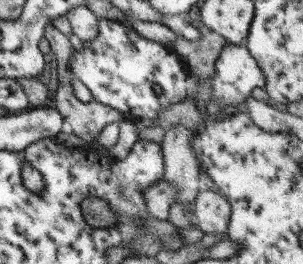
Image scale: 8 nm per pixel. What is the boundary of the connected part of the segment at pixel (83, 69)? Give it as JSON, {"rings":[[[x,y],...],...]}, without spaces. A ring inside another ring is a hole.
{"rings":[[[98,19],[98,38],[84,43],[81,51],[75,51],[67,65],[91,91],[93,100],[119,110],[127,121],[141,118],[156,119],[165,108],[189,98],[197,100],[199,77],[181,61],[182,58],[170,46],[142,38],[126,22]],[[153,84],[159,84],[161,94],[155,94]]]}

